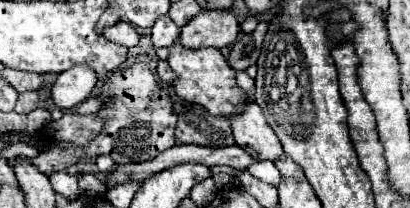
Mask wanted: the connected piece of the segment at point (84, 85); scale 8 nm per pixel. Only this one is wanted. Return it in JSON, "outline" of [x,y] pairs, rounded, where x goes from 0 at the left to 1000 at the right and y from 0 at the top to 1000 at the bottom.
{"outline":[[[176,317],[171,337],[141,356],[127,413],[127,471],[141,519],[171,529],[200,500],[234,404],[234,356],[220,317]]]}

